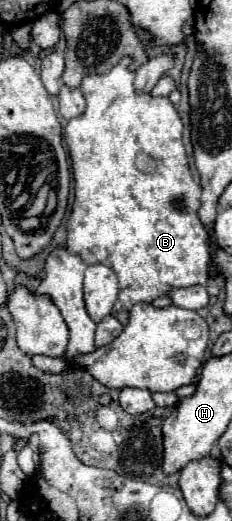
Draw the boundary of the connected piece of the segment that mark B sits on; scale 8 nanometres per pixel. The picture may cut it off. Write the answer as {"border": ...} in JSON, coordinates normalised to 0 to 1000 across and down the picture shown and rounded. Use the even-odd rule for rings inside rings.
{"border":[[[543,107],[466,142],[371,146],[353,154],[371,211],[310,226],[276,246],[276,271],[328,345],[328,380],[284,430],[284,472],[302,484],[345,484],[371,507],[466,507],[509,526],[517,568],[483,607],[534,626],[552,622],[552,599],[578,583],[655,580],[733,553],[888,545],[905,534],[897,445],[845,411],[871,361],[828,345],[802,284],[784,276],[784,226],[724,184],[655,184],[638,177],[595,180],[578,173],[586,138],[560,134],[560,123],[569,111]],[[759,384],[793,392],[793,403],[759,403],[741,392]]]}

